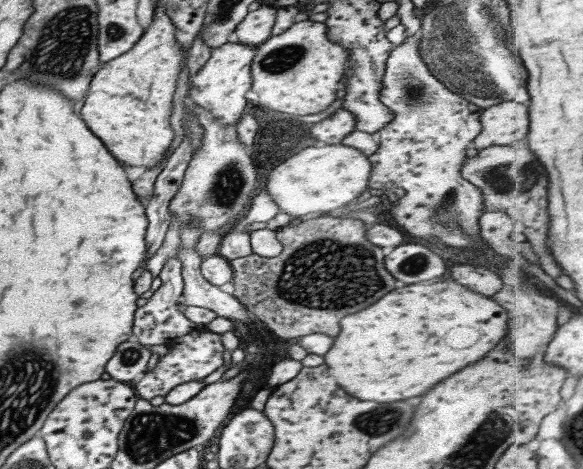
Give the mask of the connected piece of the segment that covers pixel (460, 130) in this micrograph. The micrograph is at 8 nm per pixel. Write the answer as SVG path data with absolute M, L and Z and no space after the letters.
M419 40L414 44L402 42L394 46L386 58L379 101L391 110L392 118L389 124L385 124L385 127L376 133L379 148L368 156L371 162L368 186L372 192L380 192L385 188L391 190L393 187L403 189L403 196L393 205L386 205L396 228L401 228L403 234L428 243L429 238L435 238L449 250L475 250L479 248L479 240L482 239L479 236L478 220L484 213L483 197L479 188L461 177L459 165L465 159L465 148L481 131L481 110L472 102L449 91L431 74L427 64L419 56L418 42Z

